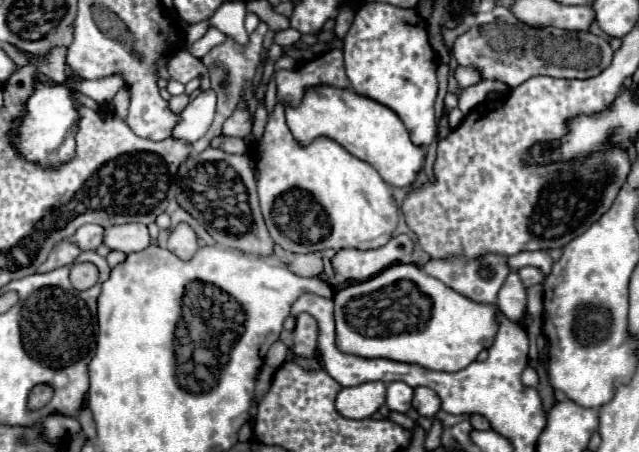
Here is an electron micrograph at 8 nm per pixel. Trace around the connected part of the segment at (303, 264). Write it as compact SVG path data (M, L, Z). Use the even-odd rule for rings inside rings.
M317 253L293 255L293 259L287 267L299 277L317 277L323 271L323 263L321 263L321 257Z

